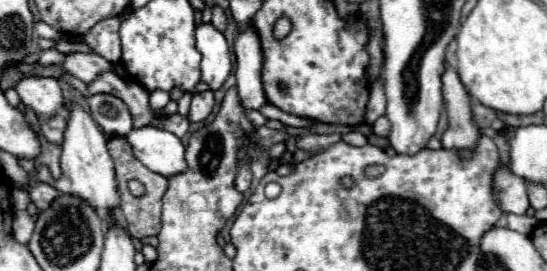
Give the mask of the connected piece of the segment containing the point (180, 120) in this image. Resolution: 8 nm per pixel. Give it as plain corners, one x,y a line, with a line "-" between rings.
173,114
171,118
167,118
167,122
153,122
157,128
165,128
169,132
173,132
175,136
183,138
189,132
189,120
183,118
181,114

